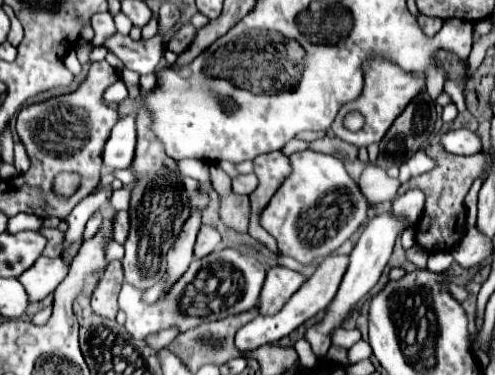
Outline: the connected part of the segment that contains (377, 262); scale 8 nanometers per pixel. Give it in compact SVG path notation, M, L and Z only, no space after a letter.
M389 212L389 214L377 214L373 220L367 222L367 226L363 228L363 234L359 236L359 242L357 242L355 250L351 252L351 264L349 264L349 268L347 268L347 272L345 272L345 276L343 276L343 282L341 282L341 286L339 286L337 296L335 296L333 302L327 306L327 312L325 312L323 320L321 320L319 324L309 326L309 328L305 330L305 334L303 334L303 338L311 344L311 350L313 350L315 356L323 358L323 356L327 354L327 350L329 350L329 346L331 346L331 336L333 336L333 332L343 326L343 322L347 320L347 316L349 316L349 312L353 310L353 306L355 306L357 302L361 302L361 300L369 294L369 290L377 284L377 280L381 278L381 272L383 272L383 268L387 266L387 260L389 260L389 256L391 256L395 238L397 238L397 234L399 234L401 230L405 230L405 228L407 228L407 226L405 226L393 212Z

